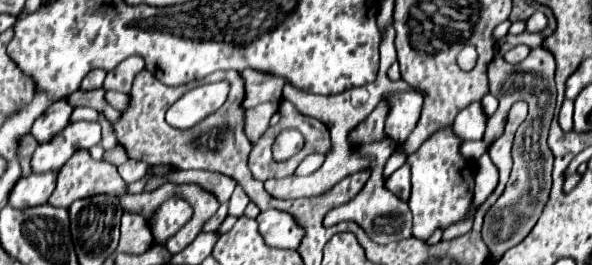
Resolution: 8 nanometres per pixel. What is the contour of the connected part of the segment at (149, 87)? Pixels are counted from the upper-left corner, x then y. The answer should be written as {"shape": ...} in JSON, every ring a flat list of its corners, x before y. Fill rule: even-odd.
{"shape":[[144,69,144,71,140,71,140,75,136,75,136,83,132,85,130,97,132,97,130,107,122,113,122,119,114,123,118,141,126,147,130,159,144,161,150,165,168,163,168,165,174,165,176,169,208,169,208,171,224,173,224,175,236,179,238,185,242,185,244,191,248,193,250,201,256,203,262,211,278,209,278,199,272,197,264,189,262,181,266,177,270,179,270,177,292,175,294,169,298,167,298,161,302,161,308,155,308,153,304,153,304,155,296,155,288,161,274,161,271,147,277,136,277,125,269,127,254,145,248,141,248,137,244,135,244,111,240,107,240,103,244,99,244,81,238,71,216,71,208,77,204,77,202,81,192,81,192,83,178,85,178,87,168,87,168,85,160,83,150,71],[216,81,230,83,230,95,228,95,226,103,216,113,202,119,198,125,194,125,190,129,174,129,166,123,164,115,170,109,170,105,176,103,176,99,180,99,184,93,188,93,190,89,194,89,198,85,216,83],[248,153,250,153,250,159,248,159]]}

